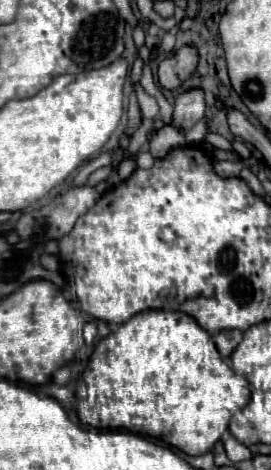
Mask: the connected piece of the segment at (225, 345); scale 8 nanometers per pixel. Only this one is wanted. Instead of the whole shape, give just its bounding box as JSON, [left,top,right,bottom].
[214,331,242,359]

